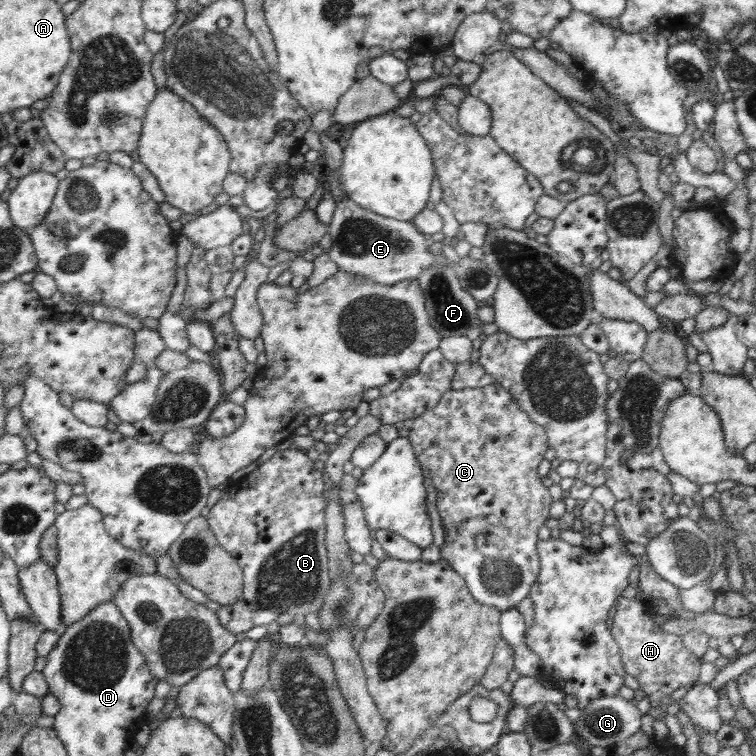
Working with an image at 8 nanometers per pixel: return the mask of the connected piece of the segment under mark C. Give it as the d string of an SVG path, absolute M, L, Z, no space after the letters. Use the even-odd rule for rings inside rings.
M498 383L478 388L463 388L447 390L434 408L428 409L414 419L412 428L409 429L408 438L416 459L424 470L428 470L428 476L432 479L432 486L438 496L438 513L442 518L445 531L444 544L442 544L441 558L444 559L452 570L456 571L468 585L471 596L480 604L496 608L503 613L516 606L529 596L532 585L536 582L540 572L539 554L537 552L538 532L550 519L550 507L554 500L550 496L549 488L544 486L543 478L538 474L538 467L544 460L544 453L548 450L548 437L544 427L534 423L528 418L528 413L518 407L518 403L512 397L510 391L501 387Z

